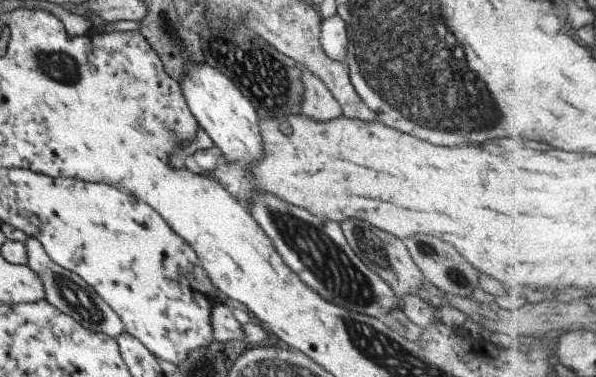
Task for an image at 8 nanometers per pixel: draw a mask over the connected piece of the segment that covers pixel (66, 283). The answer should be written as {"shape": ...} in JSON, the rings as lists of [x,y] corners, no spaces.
{"shape":[[[28,238],[23,243],[26,251],[26,266],[40,278],[40,282],[43,286],[44,300],[56,309],[59,309],[64,315],[68,315],[79,323],[84,329],[90,331],[105,333],[110,337],[115,337],[121,334],[123,329],[123,323],[117,316],[117,313],[96,293],[92,291],[92,287],[88,287],[82,278],[78,275],[63,269],[52,262],[43,251],[42,245],[36,241],[36,239]]]}

